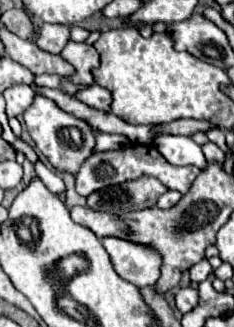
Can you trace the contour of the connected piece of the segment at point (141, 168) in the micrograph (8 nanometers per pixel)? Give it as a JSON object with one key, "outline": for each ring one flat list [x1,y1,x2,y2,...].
{"outline":[[134,144,134,146,126,146,118,152,96,152,90,158,84,160,84,164,80,166,78,174,74,176,76,180,76,192,82,196,90,196,96,190,102,190,104,186,112,186,112,184,120,184,132,178,140,178,140,176,154,176,158,178,166,188,178,190,180,194,186,194,194,182,194,178,200,174,200,168,196,166,172,166,152,144]]}

